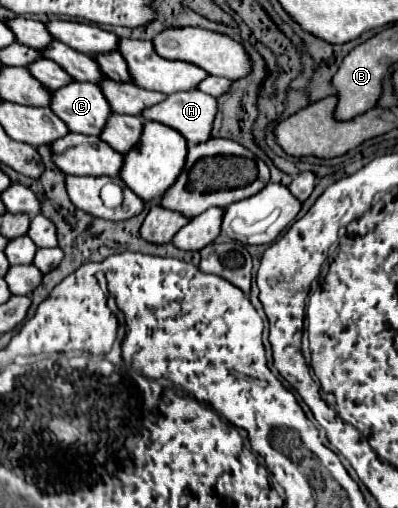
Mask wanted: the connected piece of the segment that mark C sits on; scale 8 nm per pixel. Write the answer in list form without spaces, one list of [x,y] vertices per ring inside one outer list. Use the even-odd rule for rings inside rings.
[[[73,81],[53,91],[51,109],[73,133],[95,137],[103,131],[103,125],[107,125],[107,117],[111,117],[111,107],[95,83]]]

